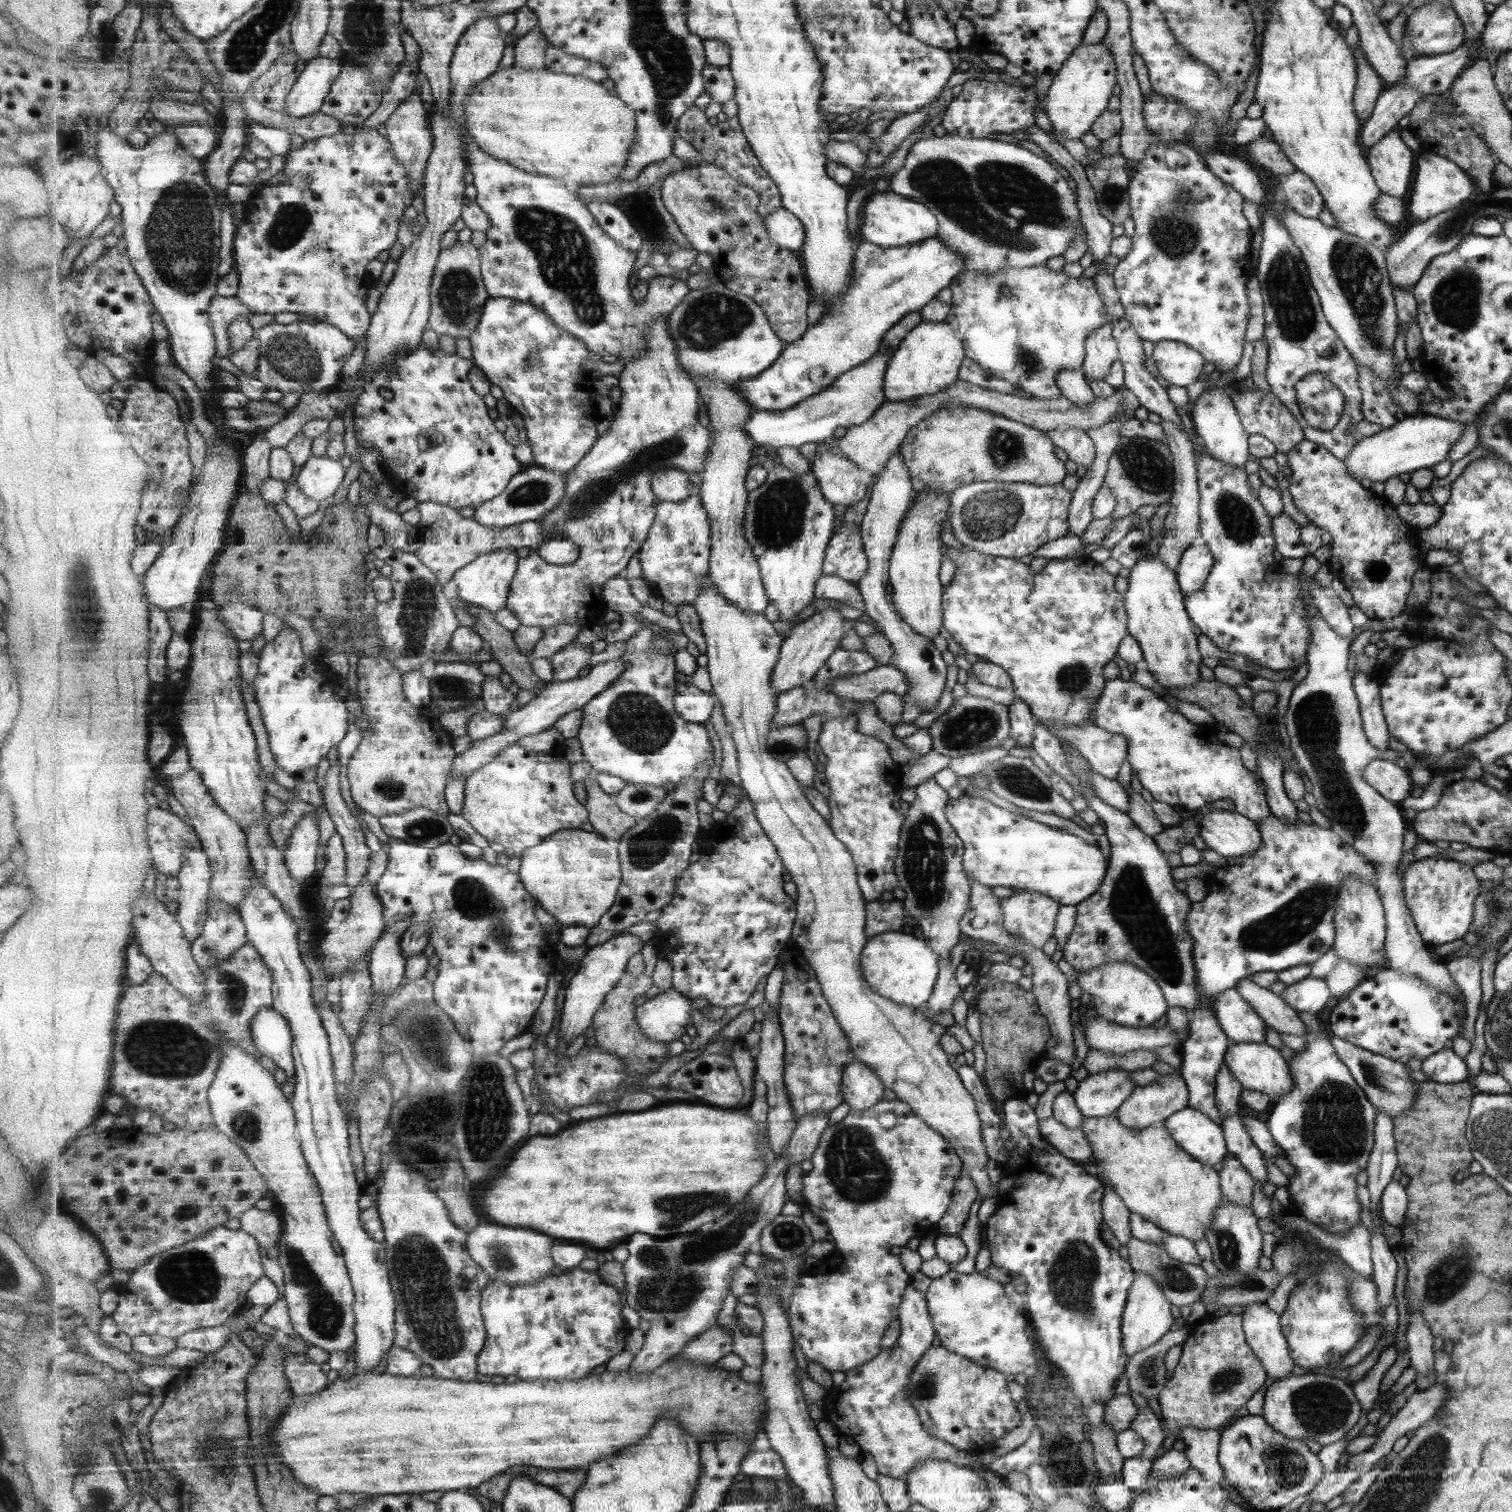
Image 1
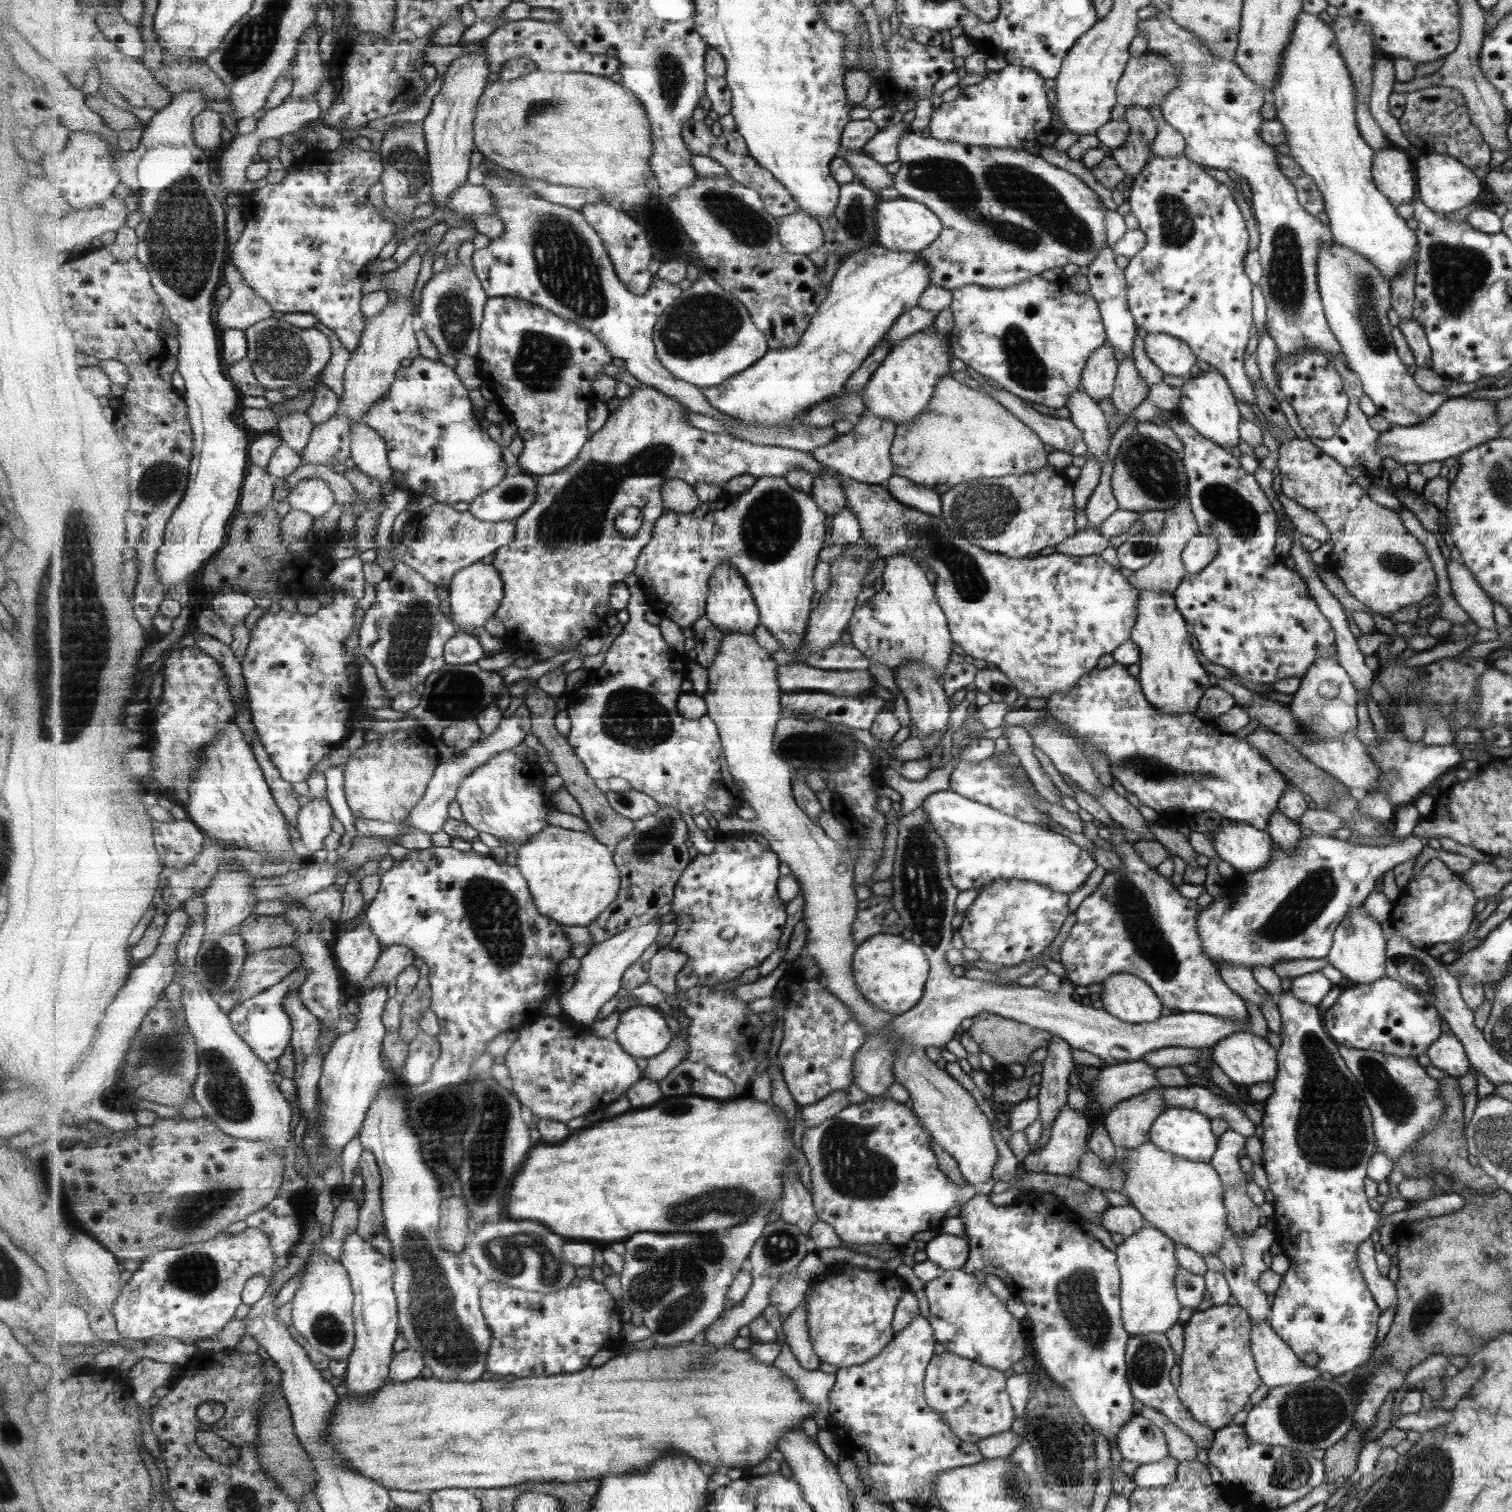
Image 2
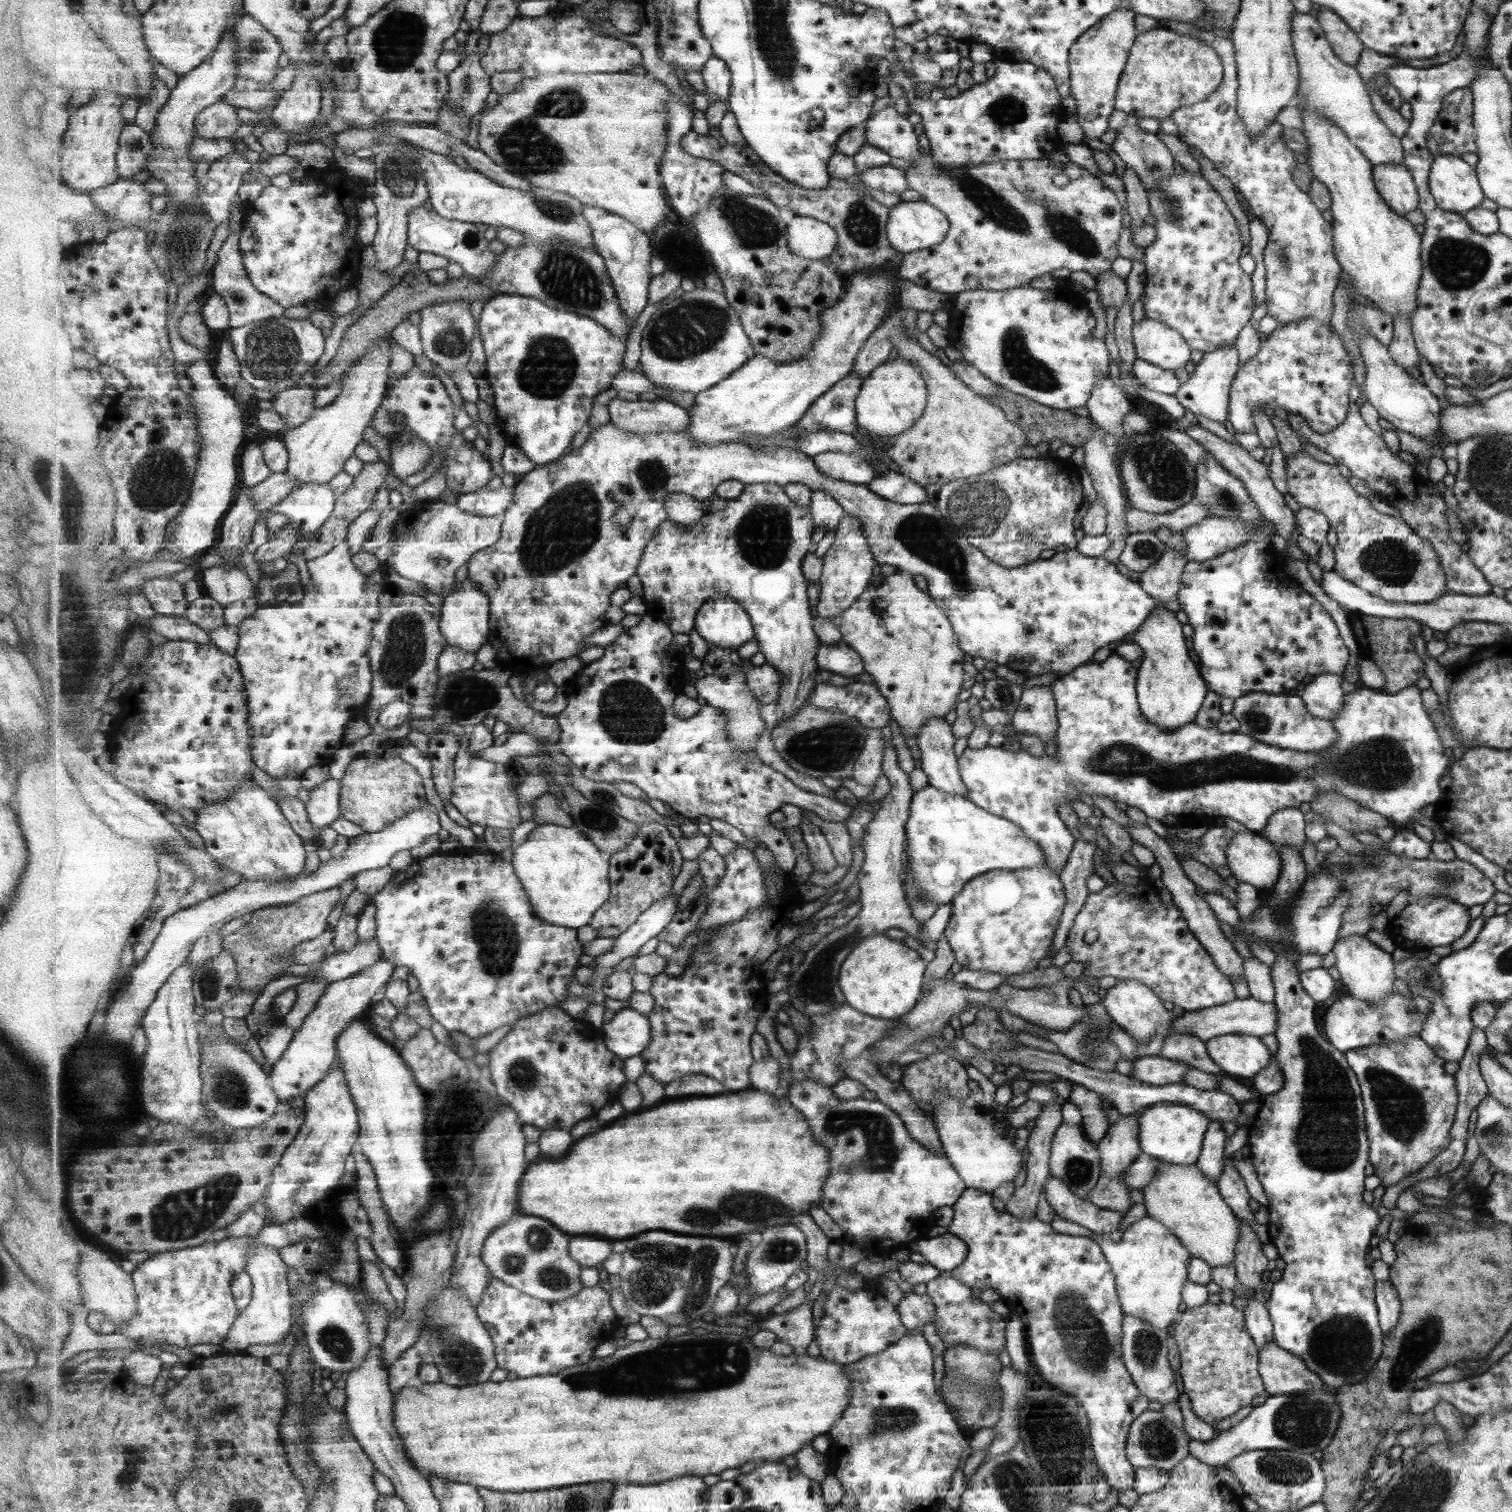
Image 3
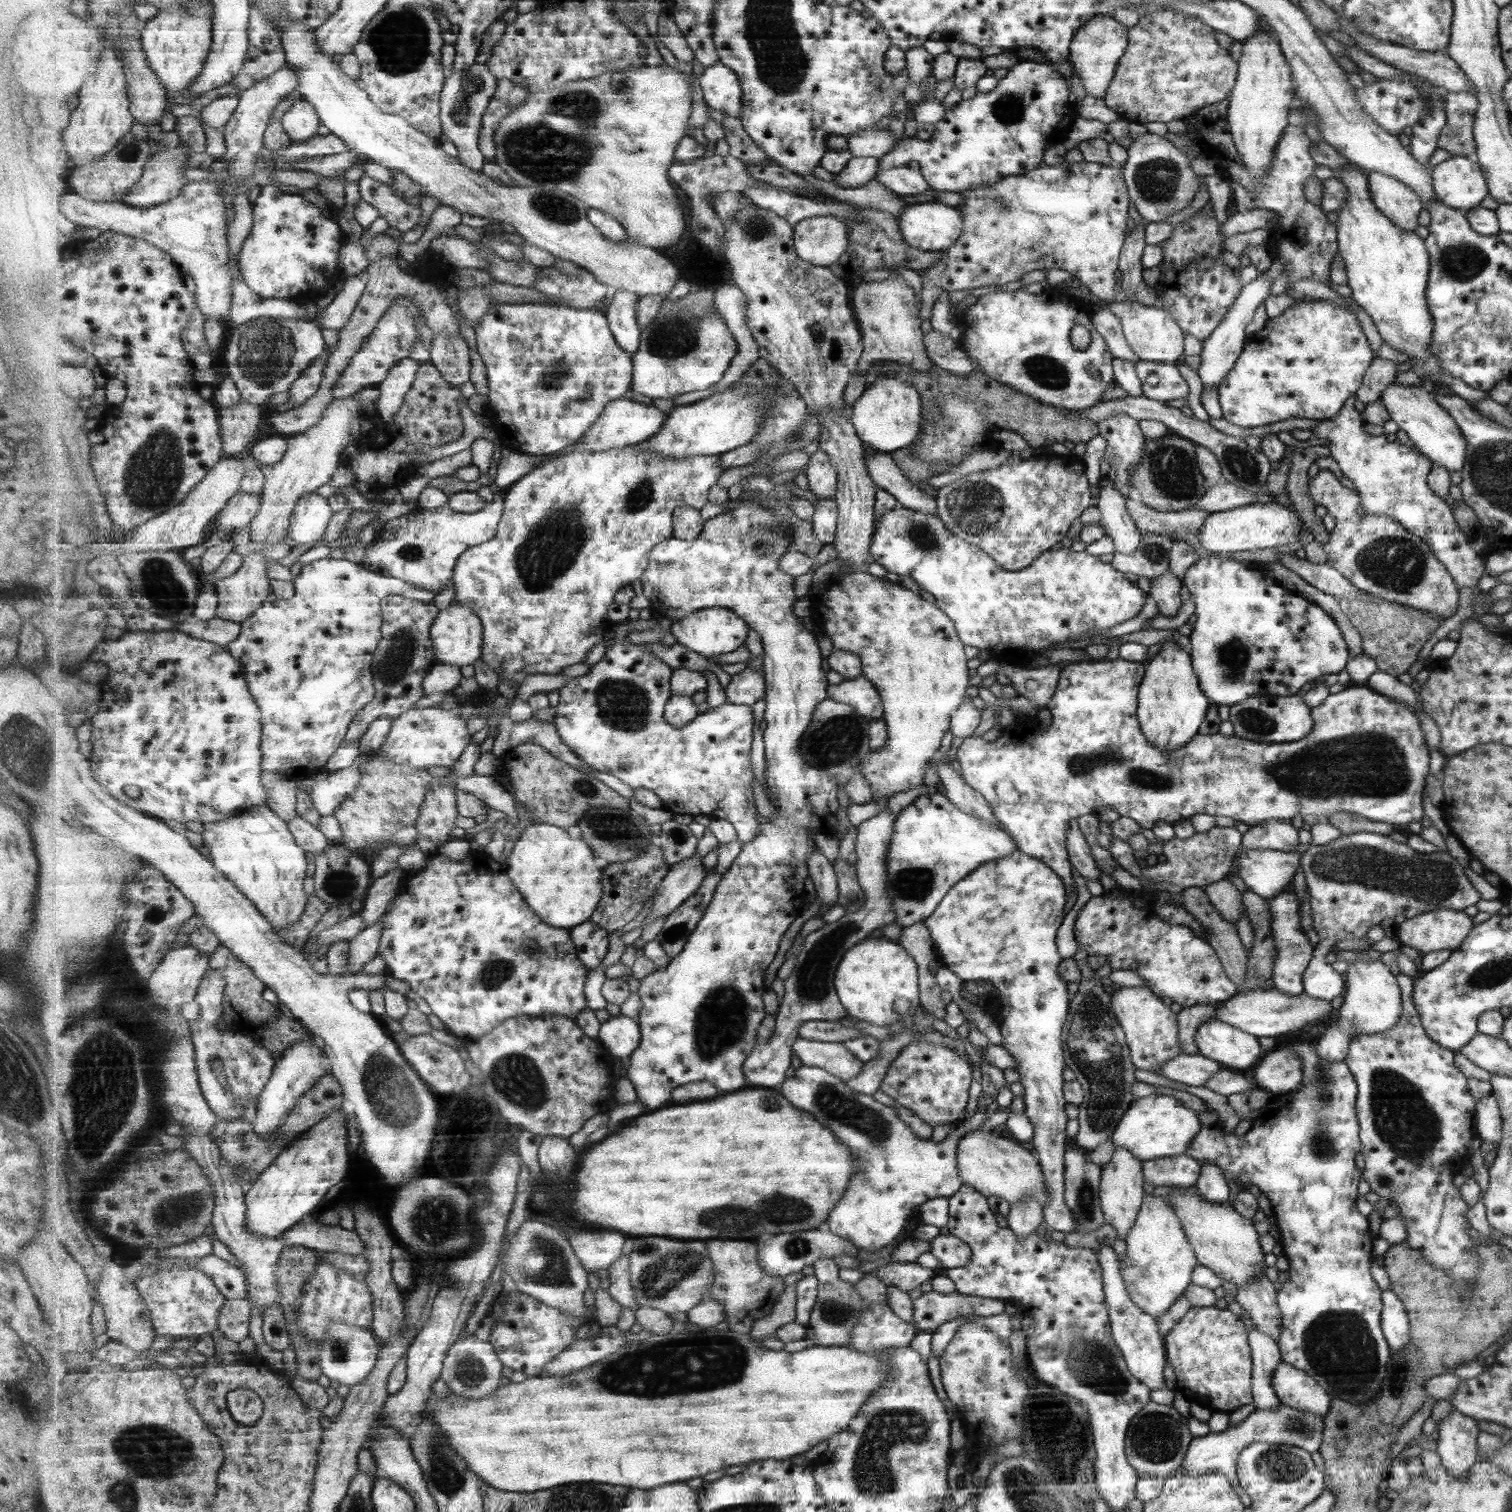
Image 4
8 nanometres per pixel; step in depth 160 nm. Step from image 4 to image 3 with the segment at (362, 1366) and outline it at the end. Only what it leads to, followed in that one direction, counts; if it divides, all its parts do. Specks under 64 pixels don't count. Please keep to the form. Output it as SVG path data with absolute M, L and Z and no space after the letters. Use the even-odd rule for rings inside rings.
M337 1282L327 1291L319 1291L311 1301L305 1302L303 1326L314 1362L321 1369L351 1373L366 1361L372 1349L371 1331L357 1293L354 1287Z

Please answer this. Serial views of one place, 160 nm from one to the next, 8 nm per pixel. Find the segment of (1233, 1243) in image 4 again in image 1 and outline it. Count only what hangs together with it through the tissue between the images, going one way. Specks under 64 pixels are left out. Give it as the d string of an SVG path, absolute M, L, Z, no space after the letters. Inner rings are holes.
M1110 1114L1101 1118L1082 1117L1079 1128L1084 1132L1085 1140L1093 1152L1091 1163L1094 1163L1094 1167L1090 1169L1102 1182L1111 1186L1129 1213L1138 1213L1143 1220L1161 1228L1165 1235L1181 1236L1193 1243L1206 1240L1211 1217L1221 1204L1221 1181L1209 1165L1203 1166L1202 1162L1195 1161L1189 1153L1179 1149L1165 1124L1159 1122L1141 1130L1130 1130L1123 1128L1118 1117Z

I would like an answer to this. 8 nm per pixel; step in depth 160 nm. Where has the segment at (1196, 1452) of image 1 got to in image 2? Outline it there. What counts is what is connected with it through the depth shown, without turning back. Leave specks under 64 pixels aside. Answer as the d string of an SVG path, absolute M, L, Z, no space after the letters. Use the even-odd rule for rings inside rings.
M1148 1332L1142 1335L1129 1335L1126 1340L1124 1361L1126 1363L1126 1378L1130 1383L1135 1400L1139 1400L1147 1408L1155 1408L1182 1430L1196 1444L1199 1456L1204 1457L1214 1439L1214 1430L1197 1423L1187 1409L1177 1398L1176 1388L1171 1385L1169 1374L1175 1364L1174 1353L1164 1333Z

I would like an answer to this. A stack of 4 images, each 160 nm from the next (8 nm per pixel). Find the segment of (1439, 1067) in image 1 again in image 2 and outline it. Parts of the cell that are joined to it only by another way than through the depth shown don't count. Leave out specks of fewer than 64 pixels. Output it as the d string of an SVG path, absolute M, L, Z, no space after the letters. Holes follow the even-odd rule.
M1450 1030L1441 1032L1435 1042L1423 1052L1425 1063L1443 1070L1450 1077L1463 1076L1470 1066L1462 1043Z

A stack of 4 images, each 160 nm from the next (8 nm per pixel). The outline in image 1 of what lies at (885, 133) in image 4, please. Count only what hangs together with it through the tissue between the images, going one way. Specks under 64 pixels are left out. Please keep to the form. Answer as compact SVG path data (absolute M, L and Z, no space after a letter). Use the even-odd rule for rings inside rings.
M947 134L941 137L921 137L911 144L901 168L886 177L886 181L888 190L899 194L899 196L910 198L911 201L922 202L934 214L938 222L937 237L943 240L943 245L947 245L947 249L955 250L955 253L959 253L959 257L963 257L963 261L965 261L961 272L973 271L991 274L1006 267L1021 269L1043 265L1050 258L1062 256L1065 248L1069 246L1069 242L1079 235L1080 216L1077 212L1078 206L1073 206L1073 190L1069 190L1063 176L1049 162L1045 162L1043 158L1039 158L1018 144L1014 145L996 139L972 139L971 137L949 136Z

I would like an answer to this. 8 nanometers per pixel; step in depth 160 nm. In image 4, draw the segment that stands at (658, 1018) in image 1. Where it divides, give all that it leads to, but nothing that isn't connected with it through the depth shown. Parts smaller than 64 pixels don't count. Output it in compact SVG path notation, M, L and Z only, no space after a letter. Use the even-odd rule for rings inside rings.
M620 1013L601 1025L598 1039L617 1059L629 1060L642 1044L642 1027L638 1021Z

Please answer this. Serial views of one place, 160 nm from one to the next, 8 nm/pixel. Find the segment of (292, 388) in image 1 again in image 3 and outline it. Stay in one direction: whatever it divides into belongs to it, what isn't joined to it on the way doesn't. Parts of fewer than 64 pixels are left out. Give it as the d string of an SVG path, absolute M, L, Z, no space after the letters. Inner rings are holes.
M284 316L229 329L235 356L240 360L242 378L257 390L283 392L294 387L301 376L325 354L325 334L311 320L291 320Z

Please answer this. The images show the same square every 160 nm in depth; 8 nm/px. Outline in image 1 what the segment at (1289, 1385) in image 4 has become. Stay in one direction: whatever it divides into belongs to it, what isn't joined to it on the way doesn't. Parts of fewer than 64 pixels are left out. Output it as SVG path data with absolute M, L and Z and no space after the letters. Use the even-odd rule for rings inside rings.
M1259 1302L1247 1305L1240 1315L1246 1343L1265 1367L1267 1376L1283 1380L1290 1374L1294 1359L1281 1331L1280 1316Z

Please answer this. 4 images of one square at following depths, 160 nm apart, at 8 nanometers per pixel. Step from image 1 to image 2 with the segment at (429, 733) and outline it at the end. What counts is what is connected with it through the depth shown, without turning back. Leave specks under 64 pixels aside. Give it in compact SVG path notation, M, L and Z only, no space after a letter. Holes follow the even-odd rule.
M418 725L383 734L354 750L343 767L346 798L353 814L383 822L399 822L411 815L426 795L438 767L437 761L427 757L426 747L433 744L433 740L425 728Z

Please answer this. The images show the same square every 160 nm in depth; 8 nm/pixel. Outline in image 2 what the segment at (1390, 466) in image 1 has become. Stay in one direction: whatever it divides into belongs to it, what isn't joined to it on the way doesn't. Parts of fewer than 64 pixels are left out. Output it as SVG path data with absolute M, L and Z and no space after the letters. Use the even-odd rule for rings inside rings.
M1467 396L1447 399L1427 420L1411 426L1395 426L1378 433L1376 452L1379 460L1385 456L1398 465L1443 462L1487 440L1497 439L1501 425L1497 423L1495 401L1471 399Z

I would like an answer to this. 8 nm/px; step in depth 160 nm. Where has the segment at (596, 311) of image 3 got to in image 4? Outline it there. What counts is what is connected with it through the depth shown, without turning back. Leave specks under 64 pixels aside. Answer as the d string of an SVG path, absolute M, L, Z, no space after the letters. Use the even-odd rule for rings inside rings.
M561 258L553 267L542 269L534 288L555 297L563 306L593 310L599 310L608 292L593 272Z

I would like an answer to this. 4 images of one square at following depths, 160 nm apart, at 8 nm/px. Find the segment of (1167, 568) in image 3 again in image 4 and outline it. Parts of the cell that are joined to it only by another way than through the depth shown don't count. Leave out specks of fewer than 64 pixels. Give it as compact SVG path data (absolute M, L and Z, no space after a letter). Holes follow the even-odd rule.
M1168 570L1157 578L1151 578L1150 582L1151 588L1147 594L1155 601L1159 614L1171 618L1179 616L1182 605L1181 597L1179 597L1182 581Z

